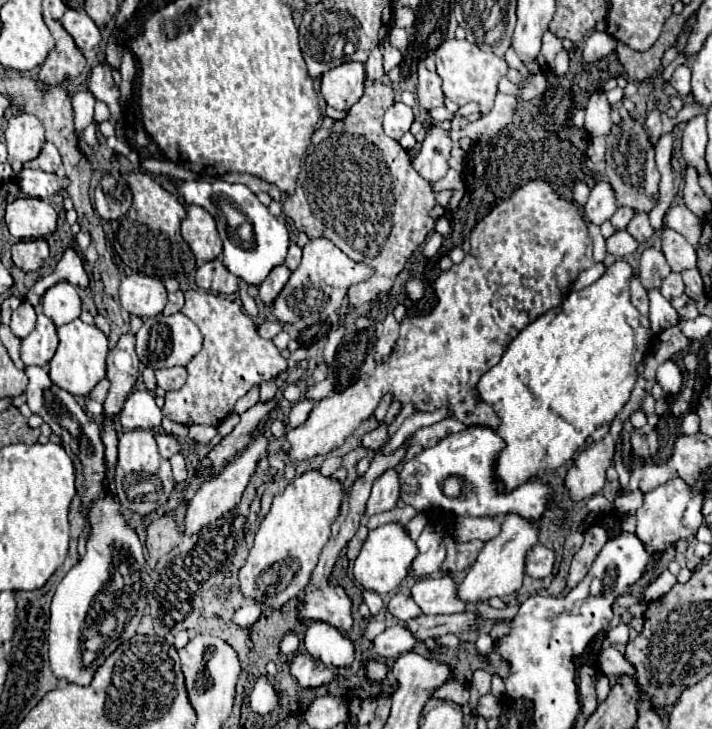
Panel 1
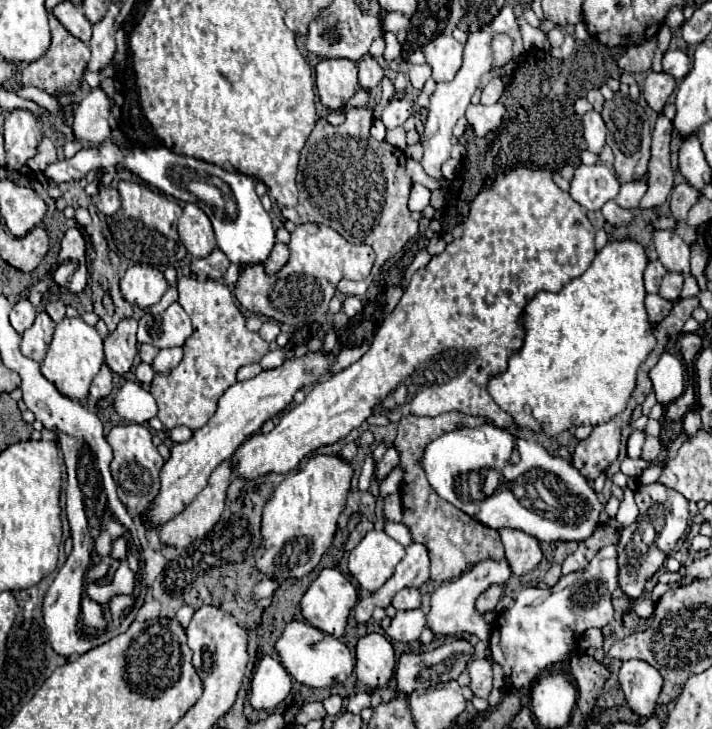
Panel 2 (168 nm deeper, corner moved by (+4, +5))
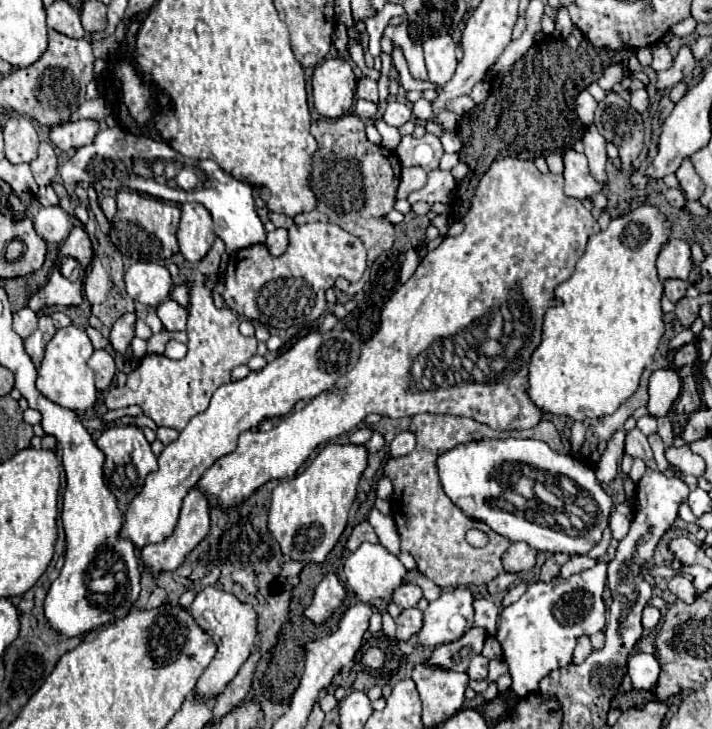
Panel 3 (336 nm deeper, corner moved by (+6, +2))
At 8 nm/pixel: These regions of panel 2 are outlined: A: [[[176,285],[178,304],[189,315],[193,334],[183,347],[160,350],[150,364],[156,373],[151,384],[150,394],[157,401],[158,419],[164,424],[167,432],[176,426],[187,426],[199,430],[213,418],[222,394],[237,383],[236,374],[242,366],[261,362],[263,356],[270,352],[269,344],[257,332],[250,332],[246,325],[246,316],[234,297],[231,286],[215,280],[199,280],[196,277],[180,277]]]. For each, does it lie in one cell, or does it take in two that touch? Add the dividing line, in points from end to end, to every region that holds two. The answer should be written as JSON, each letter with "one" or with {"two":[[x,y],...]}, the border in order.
{"A":{"two":[[182,347],[182,357],[177,365],[166,374],[156,374]]}}

